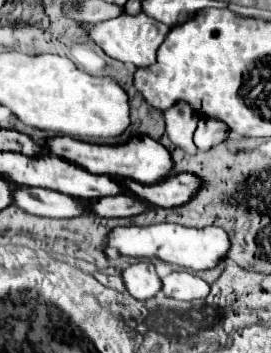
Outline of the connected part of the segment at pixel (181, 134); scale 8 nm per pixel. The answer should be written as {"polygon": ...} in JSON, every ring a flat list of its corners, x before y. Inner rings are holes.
{"polygon":[[177,104,167,110,165,122,169,140,175,146,183,148,187,154,197,154,197,146,193,144,193,132,197,128,199,116,187,104]]}

